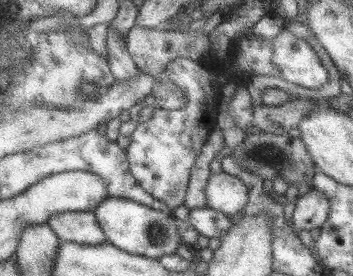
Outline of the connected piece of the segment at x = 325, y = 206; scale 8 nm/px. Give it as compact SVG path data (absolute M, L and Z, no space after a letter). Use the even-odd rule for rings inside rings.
M310 189L299 196L291 218L294 233L298 233L301 229L309 231L314 227L320 228L328 211L330 211L330 204L328 204L326 196L322 196L318 190Z

